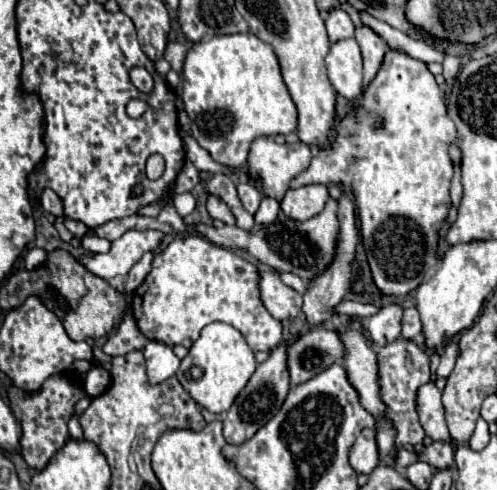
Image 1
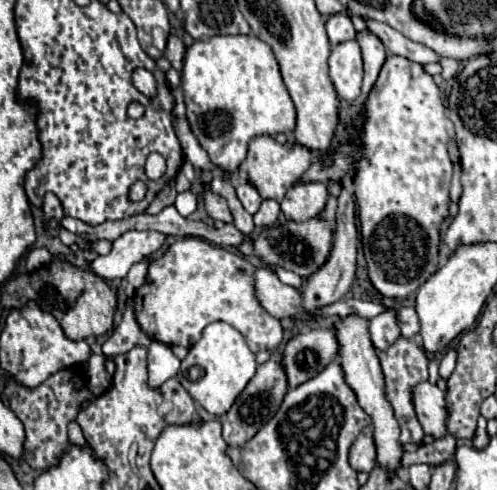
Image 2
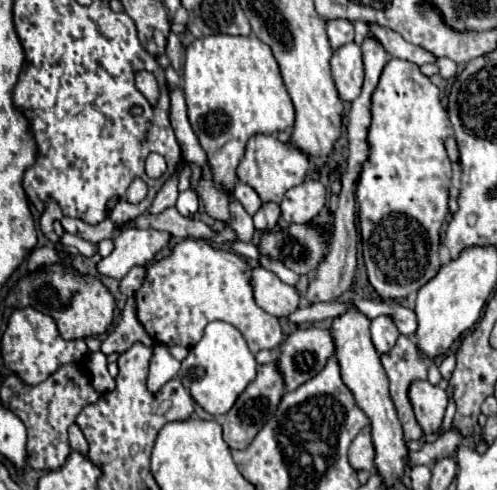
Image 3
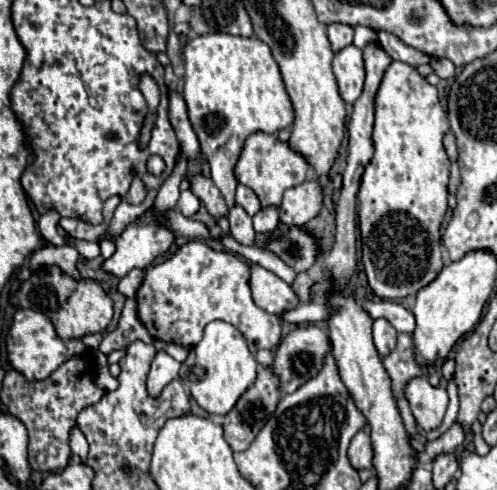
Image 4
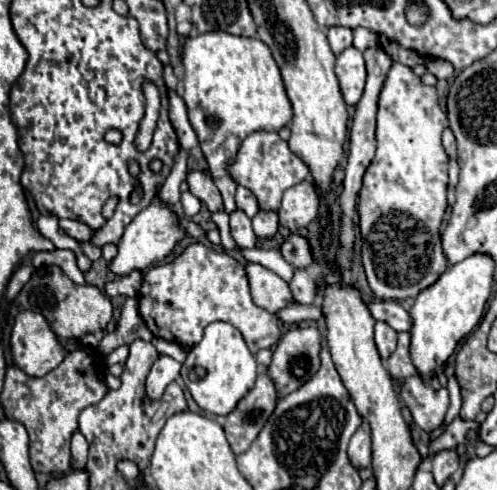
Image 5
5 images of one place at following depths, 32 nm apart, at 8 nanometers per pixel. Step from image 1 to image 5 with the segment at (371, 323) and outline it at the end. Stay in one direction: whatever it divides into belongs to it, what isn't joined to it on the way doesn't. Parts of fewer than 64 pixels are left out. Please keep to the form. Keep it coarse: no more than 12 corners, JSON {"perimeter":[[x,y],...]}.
{"perimeter":[[376,322],[376,346],[382,362],[396,350],[396,332]]}

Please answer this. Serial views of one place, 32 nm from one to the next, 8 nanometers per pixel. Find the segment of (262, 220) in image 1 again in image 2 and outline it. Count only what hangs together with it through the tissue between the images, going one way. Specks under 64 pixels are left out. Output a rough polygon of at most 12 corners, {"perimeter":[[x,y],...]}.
{"perimeter":[[264,200],[254,214],[258,228],[270,228],[276,224],[280,204],[276,200]]}

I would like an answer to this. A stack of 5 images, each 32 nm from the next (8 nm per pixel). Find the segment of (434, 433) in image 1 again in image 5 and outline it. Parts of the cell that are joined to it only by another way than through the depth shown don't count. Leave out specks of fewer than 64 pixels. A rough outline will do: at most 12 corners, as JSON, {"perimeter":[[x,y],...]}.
{"perimeter":[[418,376],[398,386],[414,422],[432,432],[450,406],[448,388],[438,392]]}

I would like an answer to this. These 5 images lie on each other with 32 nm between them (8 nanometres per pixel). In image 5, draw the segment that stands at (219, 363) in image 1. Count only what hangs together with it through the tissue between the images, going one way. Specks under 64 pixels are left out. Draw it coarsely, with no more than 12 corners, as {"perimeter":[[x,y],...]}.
{"perimeter":[[212,322],[182,364],[208,414],[230,414],[254,388],[244,336]]}

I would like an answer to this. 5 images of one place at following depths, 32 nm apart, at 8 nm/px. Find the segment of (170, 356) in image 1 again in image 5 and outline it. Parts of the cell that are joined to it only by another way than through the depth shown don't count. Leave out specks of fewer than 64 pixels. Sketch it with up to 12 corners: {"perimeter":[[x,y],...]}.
{"perimeter":[[160,356],[146,380],[144,402],[160,400],[180,376],[180,362]]}

